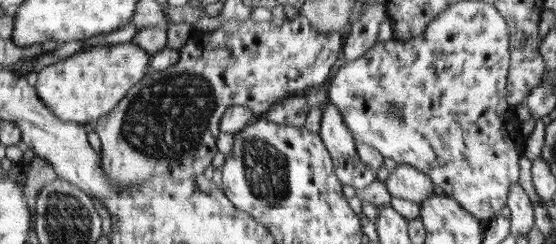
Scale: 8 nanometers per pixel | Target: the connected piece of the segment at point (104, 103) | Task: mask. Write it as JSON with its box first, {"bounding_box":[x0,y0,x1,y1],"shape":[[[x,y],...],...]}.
{"bounding_box":[32,44,151,125],"shape":[[[132,44],[84,48],[73,56],[40,69],[32,78],[38,97],[63,121],[86,125],[110,113],[149,71],[151,57]]]}

